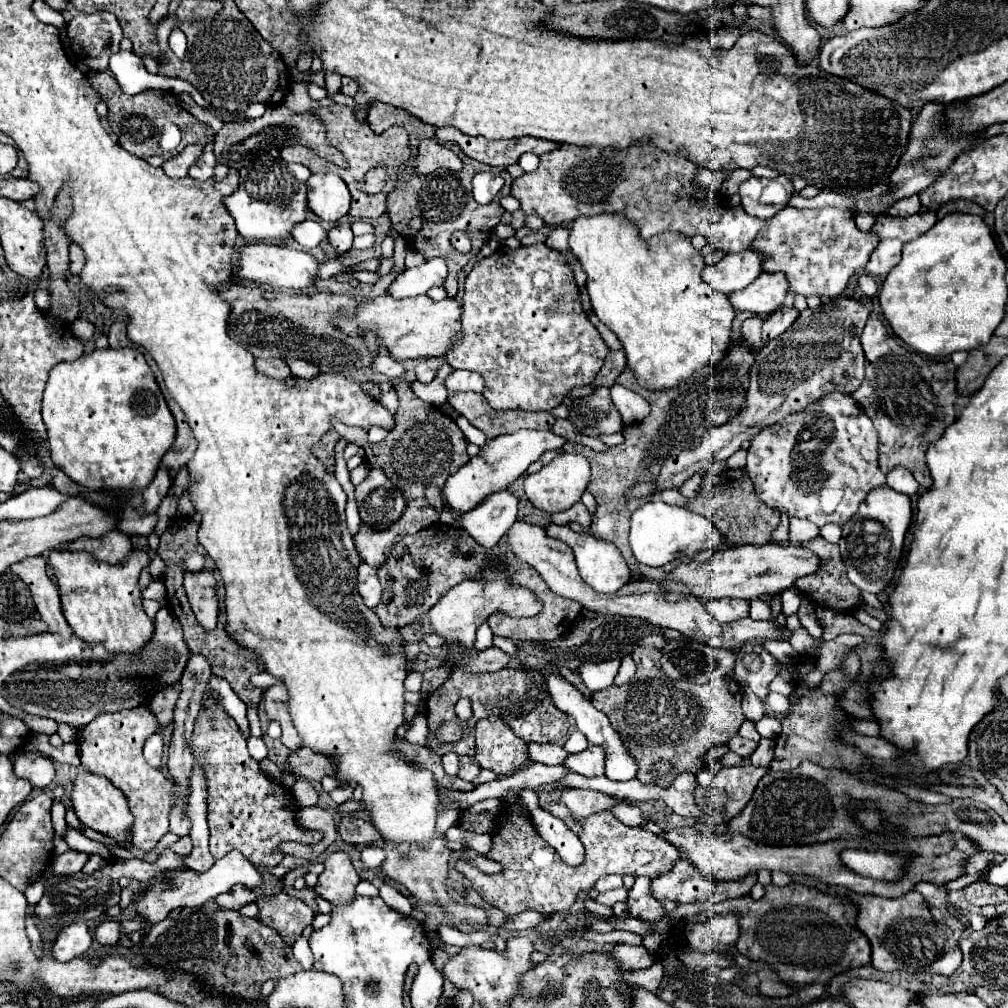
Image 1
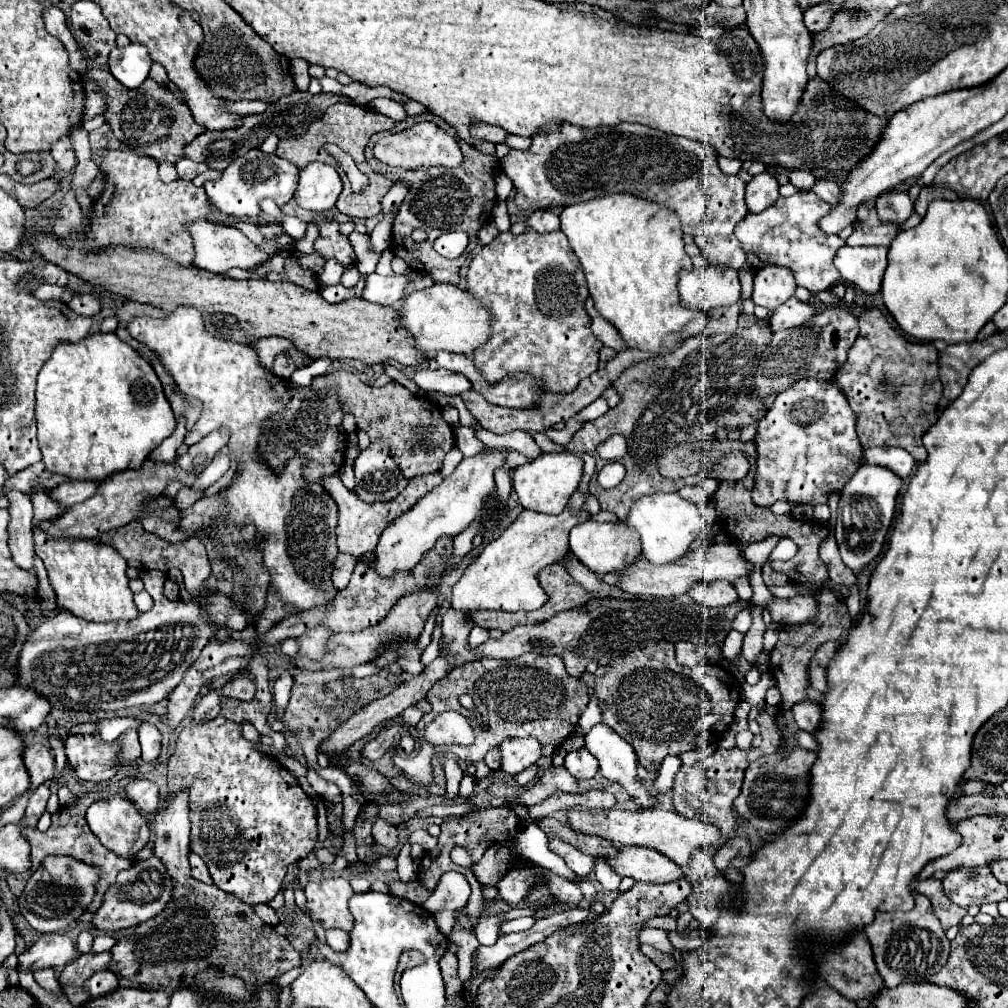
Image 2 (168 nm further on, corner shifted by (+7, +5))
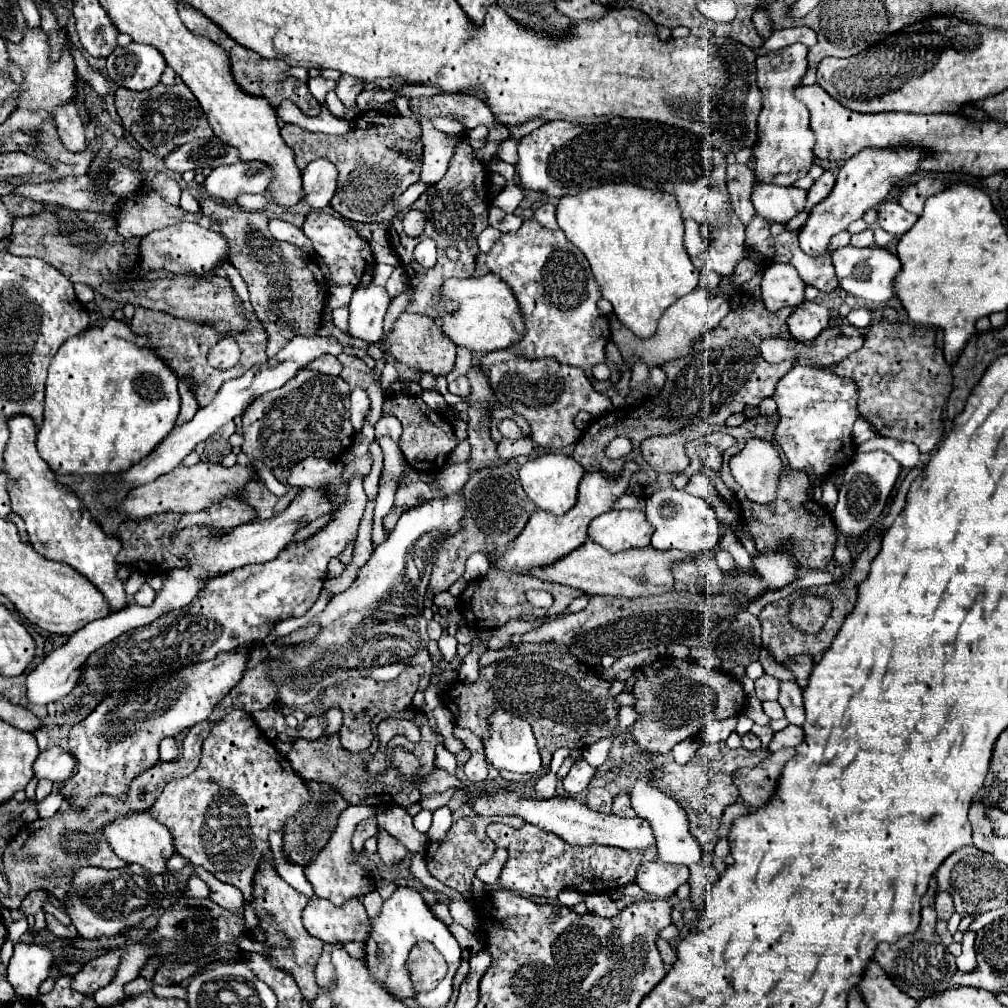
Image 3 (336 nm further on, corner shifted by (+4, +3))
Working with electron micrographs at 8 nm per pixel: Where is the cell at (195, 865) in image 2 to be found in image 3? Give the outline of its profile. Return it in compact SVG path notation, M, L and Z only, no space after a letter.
M194 867L194 873L198 873L210 887L210 899L214 903L218 903L220 907L224 907L226 911L232 911L232 913L244 913L244 897L242 893L228 885L228 883L220 883L220 879L216 879L212 873L204 871L202 867Z

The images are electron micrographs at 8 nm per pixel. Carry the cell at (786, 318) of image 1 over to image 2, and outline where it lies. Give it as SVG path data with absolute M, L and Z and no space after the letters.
M791 297L789 301L785 301L783 305L779 305L769 319L769 327L771 331L781 331L781 329L791 329L791 327L803 327L803 325L811 325L811 317L813 317L815 309L811 305L805 305L801 301L797 301L795 297Z

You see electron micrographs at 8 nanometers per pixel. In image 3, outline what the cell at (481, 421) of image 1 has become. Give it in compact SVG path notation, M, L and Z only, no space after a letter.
M508 419L500 423L500 433L502 433L502 437L508 437L508 439L522 439L524 437L524 431L514 421L508 421Z

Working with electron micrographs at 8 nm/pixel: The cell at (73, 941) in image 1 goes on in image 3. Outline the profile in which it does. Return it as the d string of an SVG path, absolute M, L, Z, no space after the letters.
M14 945L14 955L8 965L8 983L18 997L36 999L40 983L48 977L52 951L42 945Z

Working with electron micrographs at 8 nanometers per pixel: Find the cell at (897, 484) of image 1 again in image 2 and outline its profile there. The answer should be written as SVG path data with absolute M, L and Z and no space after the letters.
M873 447L863 451L863 459L869 465L881 465L891 469L897 477L907 479L915 467L913 457L905 449L883 449L883 447Z

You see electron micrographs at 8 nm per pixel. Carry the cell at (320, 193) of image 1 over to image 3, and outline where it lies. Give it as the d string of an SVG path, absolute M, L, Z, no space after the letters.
M316 159L308 163L304 169L304 201L314 209L326 207L336 191L336 177L338 171L330 161Z

